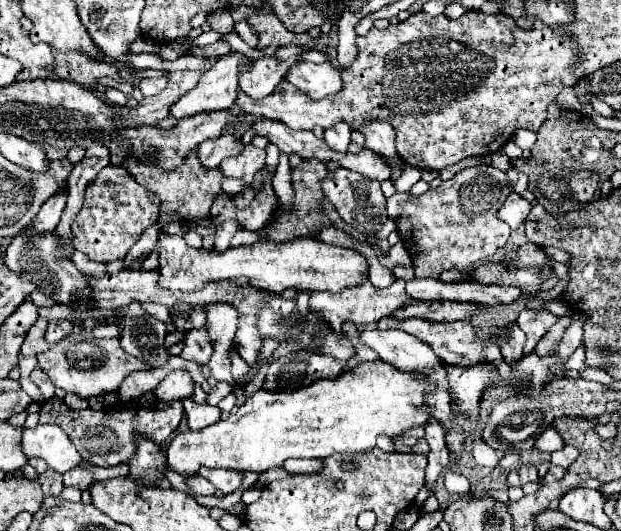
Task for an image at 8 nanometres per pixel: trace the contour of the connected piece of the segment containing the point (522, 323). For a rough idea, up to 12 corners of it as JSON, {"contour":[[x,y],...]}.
{"contour":[[522,310],[518,326],[526,334],[524,354],[556,324],[552,312]]}

